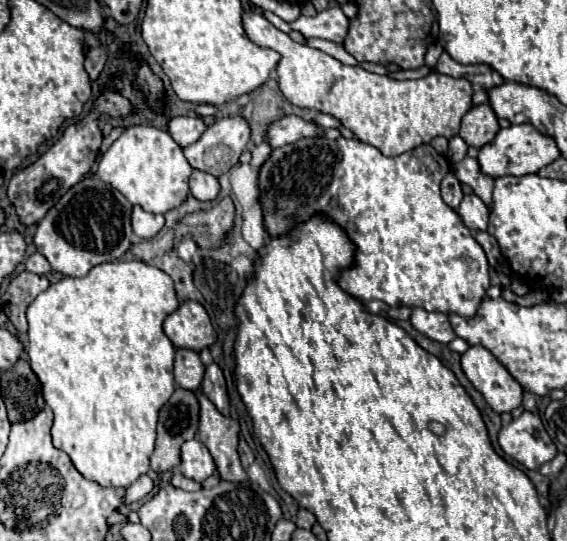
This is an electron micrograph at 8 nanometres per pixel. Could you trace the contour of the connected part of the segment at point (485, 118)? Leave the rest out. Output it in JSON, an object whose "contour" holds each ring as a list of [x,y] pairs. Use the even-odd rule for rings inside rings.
{"contour":[[[476,105],[462,117],[460,137],[472,147],[484,147],[498,133],[498,119],[490,105]]]}

